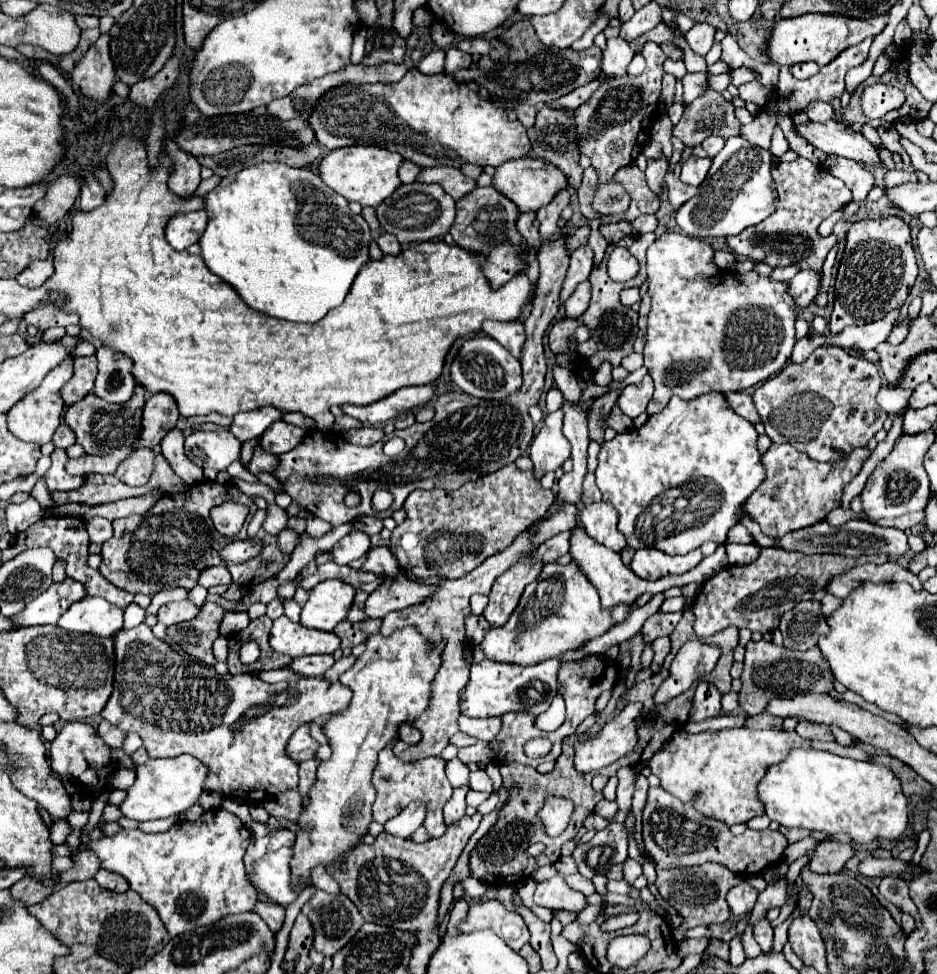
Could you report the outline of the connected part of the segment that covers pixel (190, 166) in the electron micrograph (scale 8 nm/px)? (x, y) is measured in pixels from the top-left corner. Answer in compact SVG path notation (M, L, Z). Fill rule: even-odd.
M172 140L164 142L164 150L174 160L174 172L172 172L170 180L168 180L170 192L174 192L180 198L190 198L196 192L196 188L198 188L198 184L202 180L200 178L200 164L198 164L198 160L192 154L184 152Z

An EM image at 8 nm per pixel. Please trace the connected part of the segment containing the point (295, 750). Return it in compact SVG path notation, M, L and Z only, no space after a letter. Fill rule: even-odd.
M304 724L292 734L288 742L288 756L294 758L294 762L302 762L312 758L316 748L318 748L318 742L312 740L312 736L308 734L308 724Z

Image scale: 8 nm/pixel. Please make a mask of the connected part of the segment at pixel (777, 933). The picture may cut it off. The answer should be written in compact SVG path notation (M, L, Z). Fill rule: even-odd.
M786 918L782 924L778 924L774 928L774 950L770 952L782 952L782 946L788 942L788 926L790 926L792 918Z

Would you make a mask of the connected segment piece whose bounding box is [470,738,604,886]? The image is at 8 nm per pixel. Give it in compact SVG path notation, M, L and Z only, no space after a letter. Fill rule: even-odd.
M574 738L568 742L568 746L564 746L562 756L556 760L556 768L550 774L540 774L531 766L518 766L518 764L502 764L500 766L500 774L502 774L502 788L508 792L508 802L502 806L500 816L496 820L496 824L490 828L490 832L478 842L478 846L474 848L472 856L470 856L470 866L472 866L472 876L488 882L490 886L500 886L504 884L518 884L524 880L540 866L546 864L554 864L561 855L562 844L570 838L574 838L574 834L582 828L584 818L594 810L594 806L604 798L600 792L594 792L590 782L596 774L586 774L580 776L574 770L574 748L572 748ZM552 794L552 796L560 796L560 798L568 798L574 802L574 812L572 812L572 822L568 824L568 828L564 830L562 836L550 838L544 832L542 822L538 820L538 810L544 806L544 798ZM522 840L524 840L524 852L522 852ZM542 842L546 848L540 856L526 856L526 848L530 844ZM492 880L492 882L490 882Z

